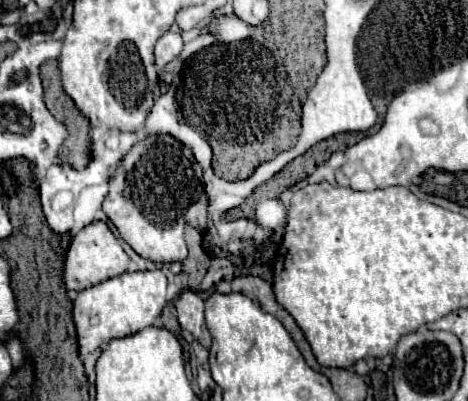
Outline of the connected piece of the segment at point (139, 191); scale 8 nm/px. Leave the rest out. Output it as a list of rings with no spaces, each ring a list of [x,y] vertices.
[[[169,135],[147,137],[137,143],[113,173],[103,211],[119,235],[153,263],[183,261],[187,257],[185,225],[207,229],[207,195],[201,181],[201,167],[193,153]]]

